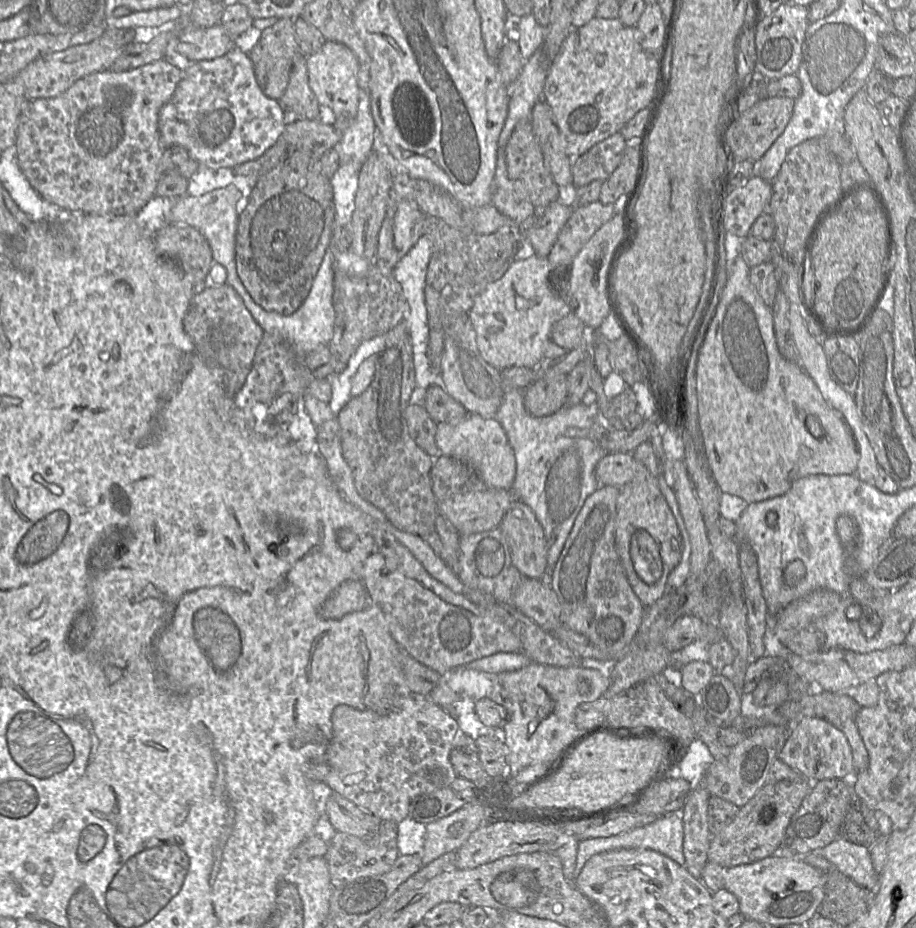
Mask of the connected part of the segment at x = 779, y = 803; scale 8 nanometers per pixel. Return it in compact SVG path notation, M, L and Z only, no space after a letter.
M805 777L766 783L752 799L739 809L731 823L711 836L707 860L722 868L730 868L771 856L776 849L779 849L791 817L811 791L812 784L813 782Z

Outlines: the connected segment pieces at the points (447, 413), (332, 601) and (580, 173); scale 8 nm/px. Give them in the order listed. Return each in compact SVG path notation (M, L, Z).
M436 385L427 389L423 407L436 423L458 422L469 415L462 404Z
M346 580L326 599L319 608L325 619L340 619L346 614L365 609L370 597L361 580Z
M620 131L593 145L577 158L572 158L573 184L584 187L594 180L605 181L618 167L623 157L628 141Z

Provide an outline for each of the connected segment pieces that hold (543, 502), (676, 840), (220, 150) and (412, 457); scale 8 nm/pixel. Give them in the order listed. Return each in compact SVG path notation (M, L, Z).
M522 389L505 391L495 419L505 430L515 454L513 494L534 511L543 527L548 570L540 580L550 583L552 571L580 510L586 499L600 487L595 469L607 454L599 443L606 423L599 407L587 406L583 402L565 405L549 416L534 417L525 409Z
M681 810L680 812L670 812L664 814L662 816L659 816L656 820L645 826L625 831L617 835L582 840L578 844L576 864L573 873L573 881L575 882L576 878L580 874L582 868L584 867L585 863L592 856L602 852L618 850L618 849L641 848L641 849L654 850L672 859L680 866L685 867L686 863L683 854L683 837L684 837L684 832L683 832L682 810Z
M235 46L223 56L194 62L183 71L173 96L160 109L158 127L165 148L176 145L184 147L200 166L234 168L257 160L276 143L285 129L284 110L278 100L267 97L261 91L249 54Z
M403 321L386 333L384 348L373 355L376 355L375 372L370 385L363 393L352 397L338 416L344 459L352 471L357 493L379 508L396 528L420 536L457 575L461 536L438 510L430 477L434 459L415 443L408 431L405 411L416 380L411 340Z

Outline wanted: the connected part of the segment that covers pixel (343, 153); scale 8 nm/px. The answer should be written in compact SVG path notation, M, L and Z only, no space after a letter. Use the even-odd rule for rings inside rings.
M359 88L357 113L352 119L336 119L332 124L342 133L340 141L333 147L339 155L340 166L348 162L363 164L373 151L375 124L370 110L369 94Z

